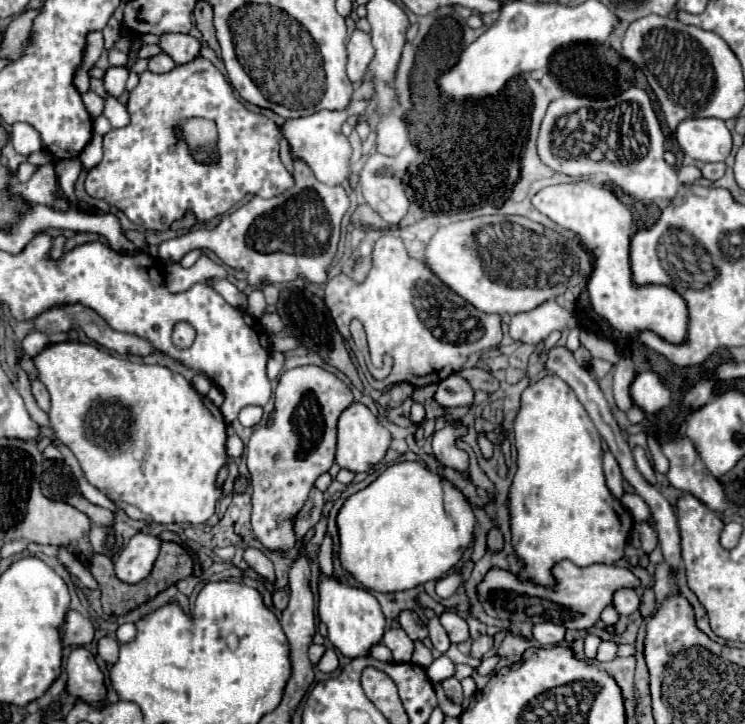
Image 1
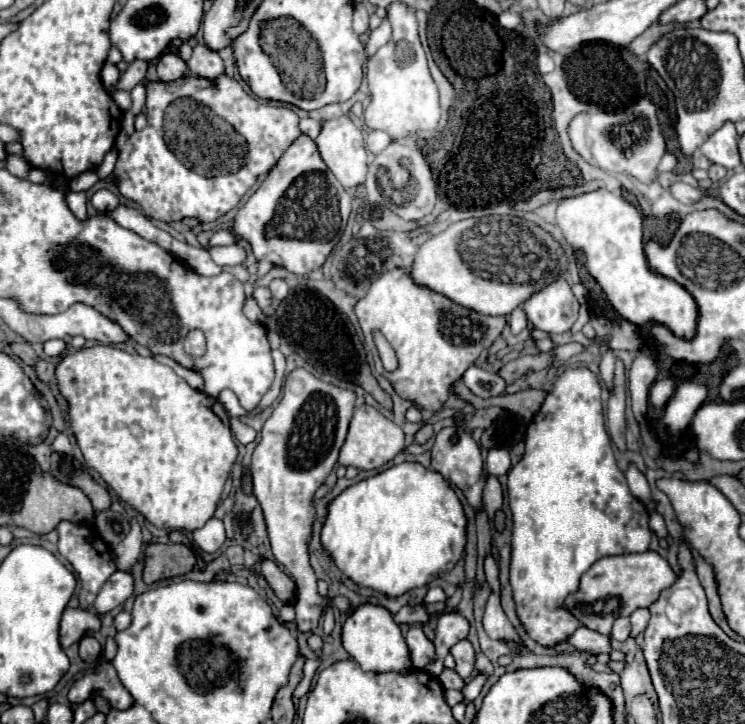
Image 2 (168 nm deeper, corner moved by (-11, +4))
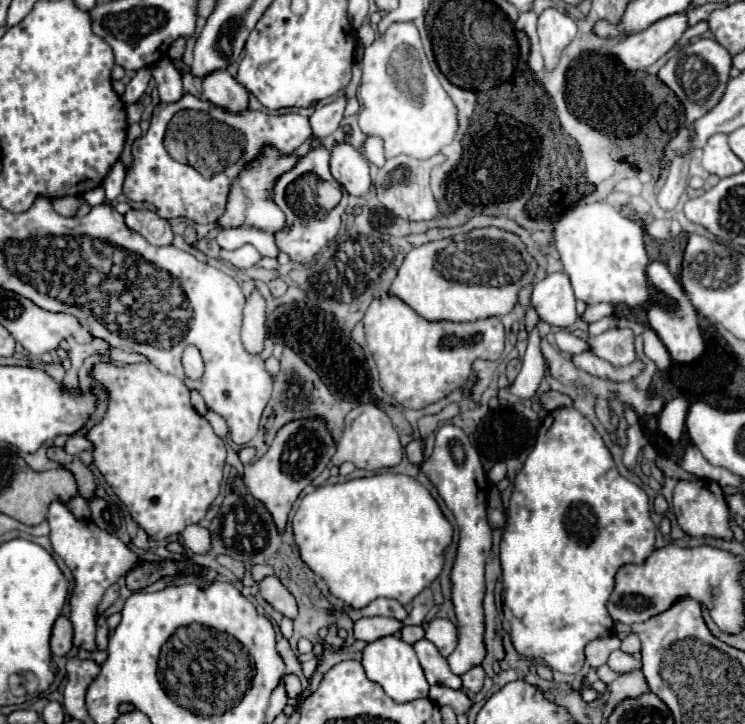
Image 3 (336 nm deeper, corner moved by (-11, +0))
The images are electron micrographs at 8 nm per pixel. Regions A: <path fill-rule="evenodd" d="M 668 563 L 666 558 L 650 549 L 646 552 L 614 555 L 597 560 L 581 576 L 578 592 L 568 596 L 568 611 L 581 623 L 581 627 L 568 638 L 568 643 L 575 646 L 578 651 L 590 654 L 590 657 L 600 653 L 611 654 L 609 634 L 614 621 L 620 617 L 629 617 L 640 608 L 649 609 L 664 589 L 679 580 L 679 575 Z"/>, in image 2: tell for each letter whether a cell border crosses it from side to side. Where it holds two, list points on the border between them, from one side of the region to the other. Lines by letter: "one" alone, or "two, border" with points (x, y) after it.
A: two, border (581, 625), (583, 624), (608, 635)

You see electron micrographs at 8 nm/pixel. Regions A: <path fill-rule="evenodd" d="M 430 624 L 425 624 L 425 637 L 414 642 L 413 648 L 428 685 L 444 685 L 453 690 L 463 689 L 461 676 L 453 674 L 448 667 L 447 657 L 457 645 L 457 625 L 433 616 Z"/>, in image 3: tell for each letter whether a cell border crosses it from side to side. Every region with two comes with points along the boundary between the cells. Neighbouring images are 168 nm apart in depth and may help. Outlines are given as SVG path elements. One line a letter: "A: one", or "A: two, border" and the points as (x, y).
A: two, border (425, 636), (439, 653), (446, 657)

